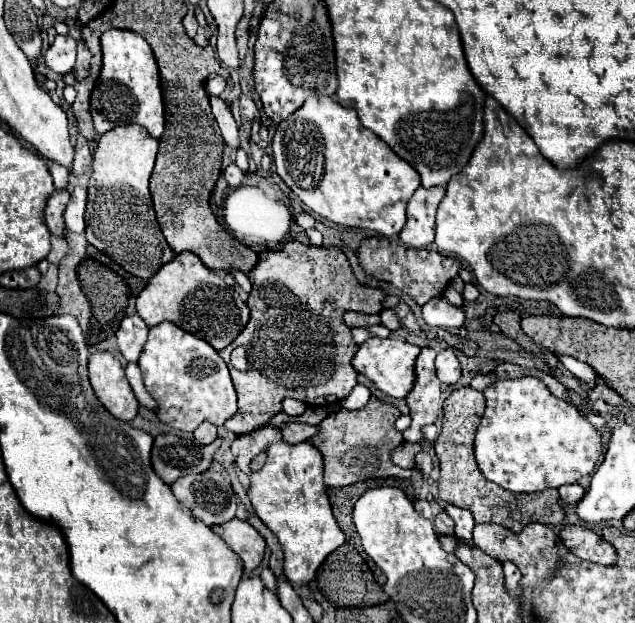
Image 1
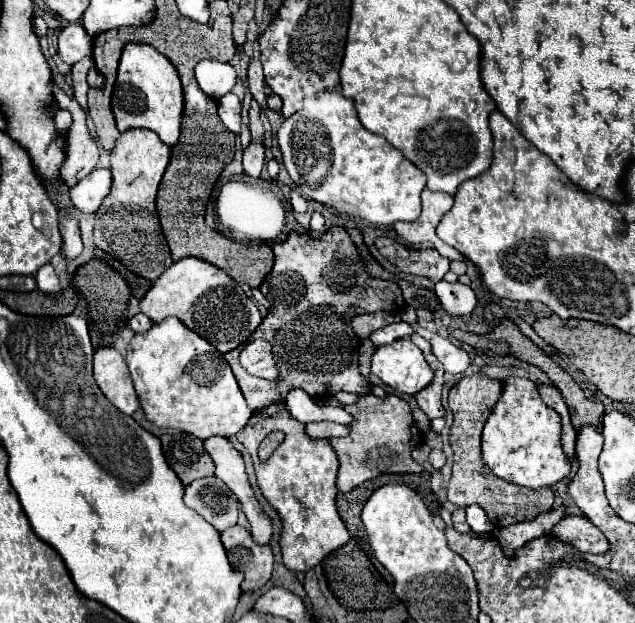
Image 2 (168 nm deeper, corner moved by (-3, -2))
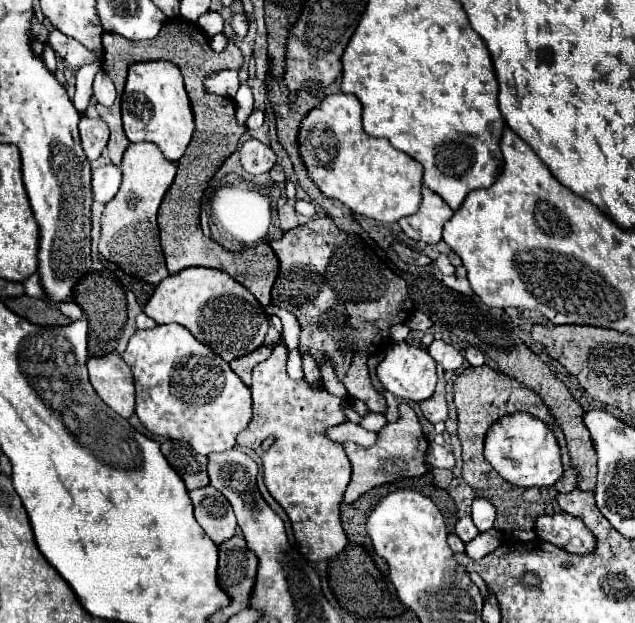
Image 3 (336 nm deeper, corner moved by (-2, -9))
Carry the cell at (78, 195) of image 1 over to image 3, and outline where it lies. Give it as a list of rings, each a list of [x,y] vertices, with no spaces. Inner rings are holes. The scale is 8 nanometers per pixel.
[[[104,164],[92,172],[92,190],[94,190],[94,200],[98,202],[110,202],[122,182],[122,170],[114,164]]]

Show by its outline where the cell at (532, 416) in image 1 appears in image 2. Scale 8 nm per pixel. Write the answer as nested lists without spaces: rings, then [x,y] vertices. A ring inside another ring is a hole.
[[[525,377],[503,379],[503,393],[485,423],[481,449],[485,465],[507,483],[531,489],[553,487],[571,473],[571,459],[561,447],[561,415],[543,403],[539,385]]]

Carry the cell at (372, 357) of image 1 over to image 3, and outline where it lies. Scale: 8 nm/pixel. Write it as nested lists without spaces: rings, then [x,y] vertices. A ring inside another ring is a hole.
[[[396,342],[386,350],[386,358],[378,366],[378,378],[388,392],[392,392],[400,398],[406,398],[406,400],[422,402],[434,394],[436,362],[428,352],[424,352],[420,348],[410,346],[408,342]]]

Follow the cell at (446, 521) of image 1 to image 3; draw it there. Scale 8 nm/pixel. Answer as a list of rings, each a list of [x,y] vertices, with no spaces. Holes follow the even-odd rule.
[[[466,516],[466,518],[462,518],[462,520],[456,522],[456,534],[458,534],[464,542],[474,540],[474,538],[478,536],[478,532],[480,532],[480,530],[474,526],[474,522],[472,522],[470,516]]]

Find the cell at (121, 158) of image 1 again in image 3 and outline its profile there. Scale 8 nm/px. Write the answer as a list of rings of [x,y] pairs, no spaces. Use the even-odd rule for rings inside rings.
[[[140,142],[128,146],[120,168],[124,174],[122,186],[118,194],[104,208],[102,238],[120,238],[120,262],[124,262],[124,270],[136,278],[144,278],[144,282],[158,284],[168,276],[168,270],[160,250],[156,212],[160,208],[166,190],[174,182],[176,164],[166,160],[164,154],[158,150],[158,146],[150,142]],[[122,242],[124,242],[124,250],[122,250]]]

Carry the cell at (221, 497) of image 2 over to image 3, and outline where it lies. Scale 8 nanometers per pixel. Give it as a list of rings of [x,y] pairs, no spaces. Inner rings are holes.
[[[204,486],[190,492],[194,502],[194,516],[204,532],[216,542],[222,544],[224,540],[234,536],[236,530],[236,516],[228,500],[214,490],[212,486]]]

